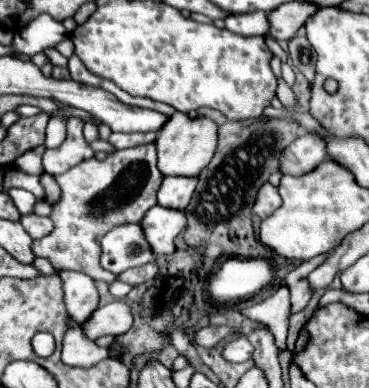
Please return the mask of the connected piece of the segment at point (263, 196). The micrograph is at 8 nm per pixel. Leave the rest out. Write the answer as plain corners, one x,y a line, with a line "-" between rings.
264,182
258,188
256,202
254,202
254,212
260,218
266,218
266,216
270,216
270,212
274,212
274,208
278,208
278,204
282,204
282,200
278,196
278,190
270,182

